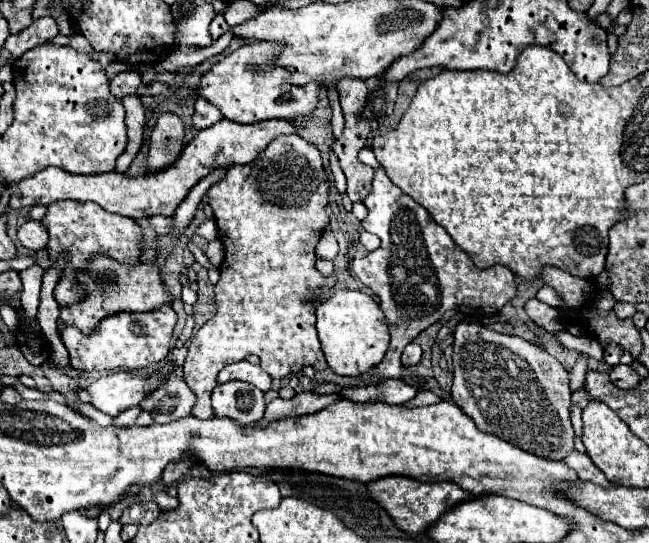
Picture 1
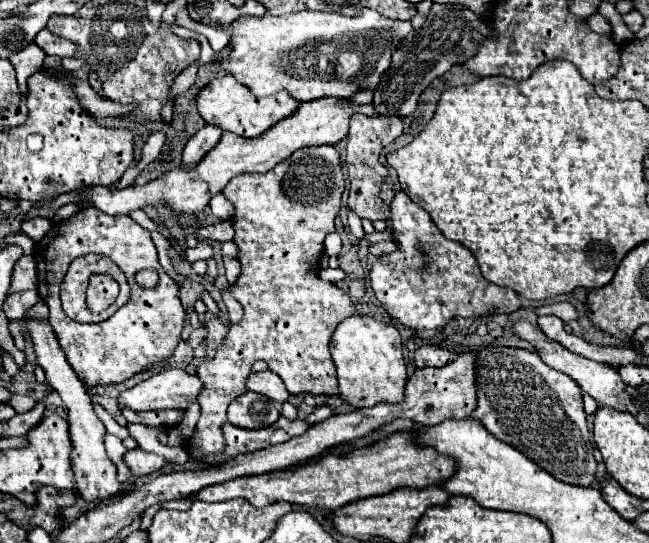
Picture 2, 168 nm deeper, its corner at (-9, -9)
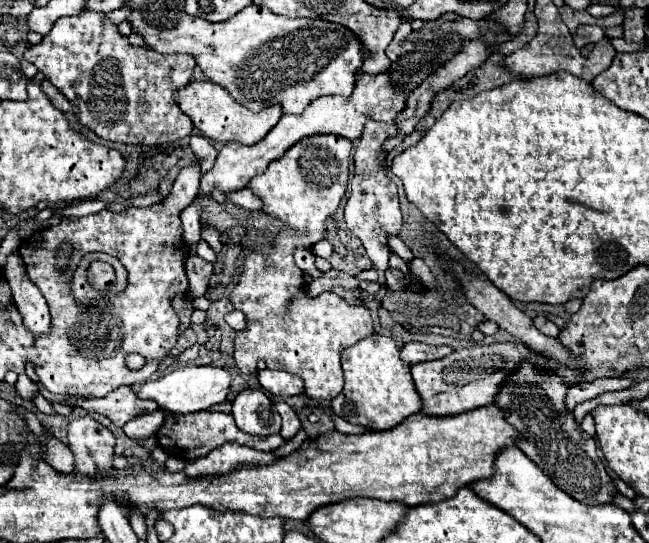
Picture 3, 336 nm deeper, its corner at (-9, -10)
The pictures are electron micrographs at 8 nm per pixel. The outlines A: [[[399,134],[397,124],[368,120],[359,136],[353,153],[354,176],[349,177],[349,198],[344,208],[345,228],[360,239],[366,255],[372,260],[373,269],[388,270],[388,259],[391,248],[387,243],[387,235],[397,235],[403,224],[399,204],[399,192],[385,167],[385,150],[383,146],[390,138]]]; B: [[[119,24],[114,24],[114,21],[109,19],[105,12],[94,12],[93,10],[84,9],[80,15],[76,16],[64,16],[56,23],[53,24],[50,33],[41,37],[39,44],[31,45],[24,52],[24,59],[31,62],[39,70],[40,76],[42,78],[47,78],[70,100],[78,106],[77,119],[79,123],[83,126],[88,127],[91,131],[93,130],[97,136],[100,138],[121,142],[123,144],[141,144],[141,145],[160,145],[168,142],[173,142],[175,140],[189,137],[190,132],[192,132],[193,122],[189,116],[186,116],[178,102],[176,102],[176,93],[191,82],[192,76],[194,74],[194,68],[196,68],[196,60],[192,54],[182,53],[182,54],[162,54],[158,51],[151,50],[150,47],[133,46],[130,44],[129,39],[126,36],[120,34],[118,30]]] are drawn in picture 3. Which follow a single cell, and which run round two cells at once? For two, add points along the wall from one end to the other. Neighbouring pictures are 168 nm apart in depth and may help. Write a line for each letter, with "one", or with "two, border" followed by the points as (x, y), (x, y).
A: one
B: one

